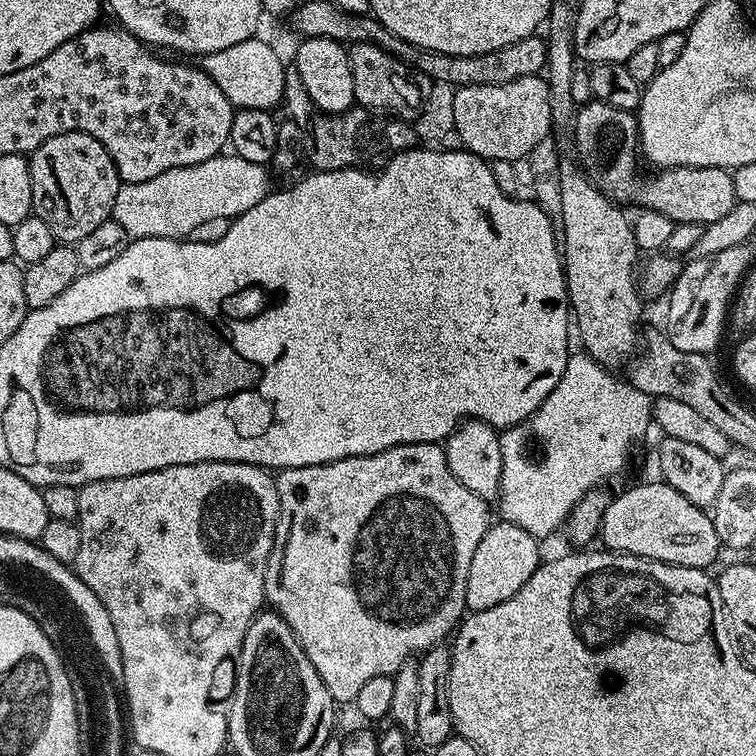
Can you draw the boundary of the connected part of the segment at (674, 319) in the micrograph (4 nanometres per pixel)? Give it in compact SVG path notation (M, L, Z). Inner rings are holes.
M748 244L730 246L730 250L722 250L722 254L711 257L707 262L696 258L691 261L693 264L685 263L681 267L680 276L676 279L671 293L667 297L667 300L669 300L666 335L670 342L674 342L674 346L678 346L678 350L712 354L712 351L719 346L720 335L723 334L724 328L726 330L726 321L729 319L729 309L736 294L736 289L745 276L745 272L754 264L750 249L751 247Z

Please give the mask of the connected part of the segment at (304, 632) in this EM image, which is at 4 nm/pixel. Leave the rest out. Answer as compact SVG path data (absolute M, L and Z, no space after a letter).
M399 444L369 456L351 456L325 464L286 468L275 477L275 481L280 499L280 517L264 575L264 599L267 607L278 613L286 626L290 626L306 658L310 658L310 666L318 670L318 678L322 678L337 705L351 705L358 698L358 690L362 690L370 678L392 676L417 654L437 647L453 635L466 612L466 574L470 574L470 558L474 558L474 550L478 550L478 542L482 542L482 534L486 534L490 523L489 501L478 494L470 494L470 490L466 490L466 486L450 474L450 466L440 444Z

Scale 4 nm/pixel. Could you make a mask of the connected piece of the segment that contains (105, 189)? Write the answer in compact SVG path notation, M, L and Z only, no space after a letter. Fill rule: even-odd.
M85 132L58 134L42 142L31 153L30 178L34 186L33 213L50 226L57 241L69 246L109 220L122 183L106 146Z

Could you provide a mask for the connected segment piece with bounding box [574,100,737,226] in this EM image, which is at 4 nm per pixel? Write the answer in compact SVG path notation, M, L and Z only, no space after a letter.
M592 100L577 111L575 140L575 155L593 184L621 205L640 204L650 211L660 211L675 223L694 222L705 226L718 222L718 218L734 210L737 199L733 173L729 169L669 168L657 171L657 176L644 177L636 165L640 125L633 113L606 106L600 100Z

